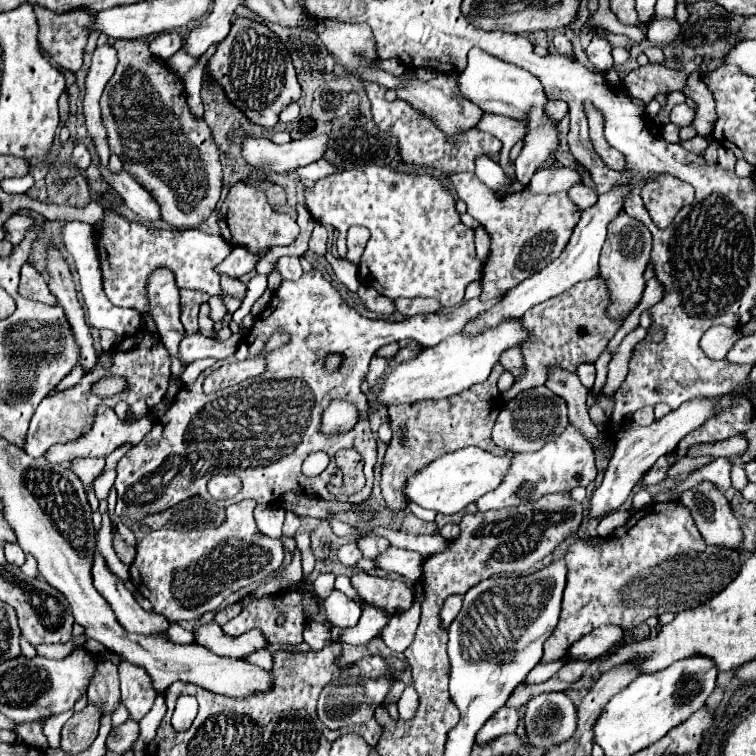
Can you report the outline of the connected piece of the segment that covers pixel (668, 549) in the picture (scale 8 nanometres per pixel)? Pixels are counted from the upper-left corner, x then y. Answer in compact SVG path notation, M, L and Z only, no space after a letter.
M680 502L648 504L646 508L634 512L628 522L602 544L592 546L586 540L574 542L568 548L564 560L568 568L568 582L562 598L562 614L552 636L544 642L542 662L560 660L576 640L602 624L620 624L624 630L632 630L650 616L696 608L722 592L740 572L740 552L704 544L692 514Z

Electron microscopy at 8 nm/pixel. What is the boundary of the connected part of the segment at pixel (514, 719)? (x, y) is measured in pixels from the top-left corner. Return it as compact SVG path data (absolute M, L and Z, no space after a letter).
M502 706L492 718L486 720L484 728L480 728L480 732L476 734L476 742L478 744L486 744L486 742L494 740L500 734L514 732L516 724L518 724L518 712L516 712L516 708Z

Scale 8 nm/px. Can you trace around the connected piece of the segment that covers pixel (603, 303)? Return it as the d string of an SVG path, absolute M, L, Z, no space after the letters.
M596 276L574 284L568 292L554 296L544 304L536 304L536 308L530 308L522 318L522 324L532 332L532 338L522 346L526 372L520 380L514 382L514 386L504 394L504 398L512 400L522 390L542 386L548 378L548 366L564 368L566 372L576 372L580 364L596 362L608 340L620 328L620 320L610 320L608 304L610 300L604 278Z

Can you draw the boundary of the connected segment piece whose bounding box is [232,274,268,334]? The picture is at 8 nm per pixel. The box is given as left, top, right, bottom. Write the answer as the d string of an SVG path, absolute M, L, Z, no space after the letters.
M256 274L254 278L250 278L250 282L248 282L248 292L246 292L246 298L244 298L244 302L242 302L242 306L232 314L232 320L240 326L240 334L246 334L248 332L248 328L242 324L242 318L246 316L246 314L250 314L250 308L252 308L252 304L264 294L264 290L266 290L266 284L268 284L268 276L262 276L262 274Z

